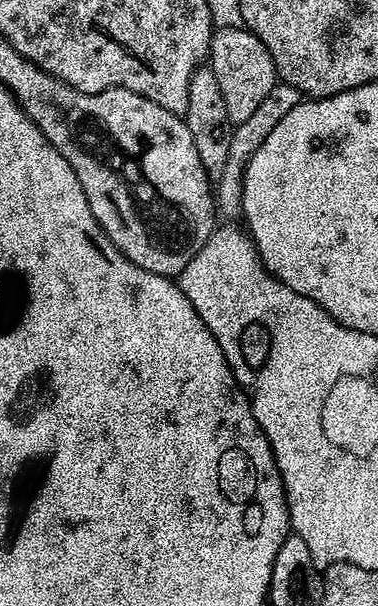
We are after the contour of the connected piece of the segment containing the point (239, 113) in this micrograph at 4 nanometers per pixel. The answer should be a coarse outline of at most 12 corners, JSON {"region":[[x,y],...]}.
{"region":[[239,24],[212,33],[209,67],[228,120],[277,83],[273,56]]}

